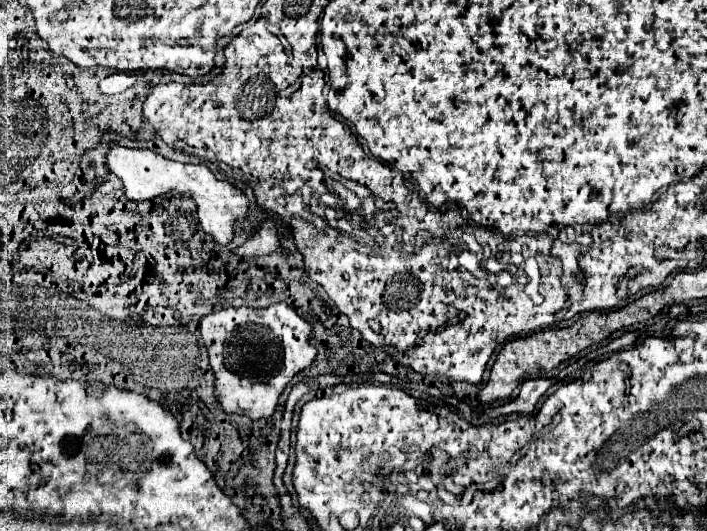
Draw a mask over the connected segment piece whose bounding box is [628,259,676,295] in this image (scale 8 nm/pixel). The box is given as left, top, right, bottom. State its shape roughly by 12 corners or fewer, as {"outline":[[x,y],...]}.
{"outline":[[656,260],[628,286],[631,295],[657,287],[676,269],[676,260]]}

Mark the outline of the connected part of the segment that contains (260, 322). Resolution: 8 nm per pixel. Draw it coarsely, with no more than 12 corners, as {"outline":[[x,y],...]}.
{"outline":[[284,302],[200,320],[224,412],[272,416],[312,364]]}

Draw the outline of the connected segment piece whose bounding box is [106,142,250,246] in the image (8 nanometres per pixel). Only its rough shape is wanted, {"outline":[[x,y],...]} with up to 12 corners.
{"outline":[[110,142],[128,200],[188,194],[206,234],[230,246],[248,196],[204,164]]}

